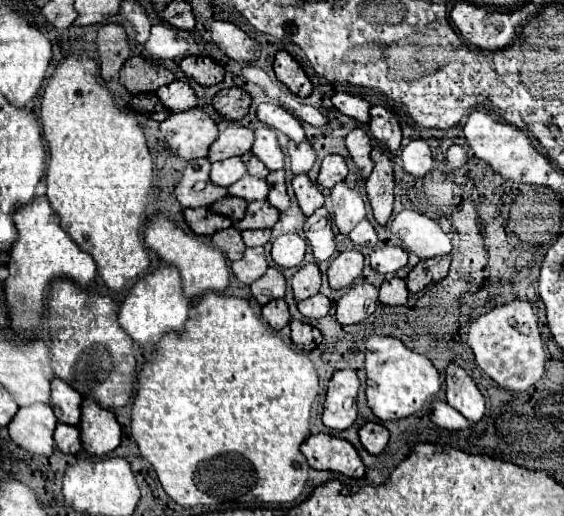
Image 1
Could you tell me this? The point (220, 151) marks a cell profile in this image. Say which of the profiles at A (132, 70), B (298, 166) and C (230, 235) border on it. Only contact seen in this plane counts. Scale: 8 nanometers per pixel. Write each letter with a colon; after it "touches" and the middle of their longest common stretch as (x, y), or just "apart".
A: apart
B: apart
C: apart

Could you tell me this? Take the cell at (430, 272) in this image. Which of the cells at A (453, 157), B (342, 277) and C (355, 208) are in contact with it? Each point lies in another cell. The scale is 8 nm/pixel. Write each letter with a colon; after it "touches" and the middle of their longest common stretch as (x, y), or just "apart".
A: apart
B: apart
C: apart

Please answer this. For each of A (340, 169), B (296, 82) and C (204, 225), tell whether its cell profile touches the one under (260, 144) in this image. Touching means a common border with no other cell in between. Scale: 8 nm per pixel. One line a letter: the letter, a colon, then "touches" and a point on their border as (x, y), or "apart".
A: apart
B: apart
C: apart

